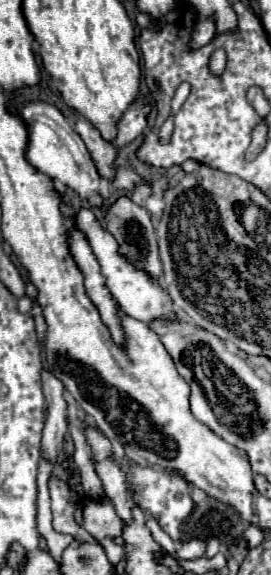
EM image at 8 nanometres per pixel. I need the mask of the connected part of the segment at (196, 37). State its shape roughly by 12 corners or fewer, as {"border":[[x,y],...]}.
{"border":[[202,20],[192,32],[190,48],[206,46],[216,32],[214,20]]}

